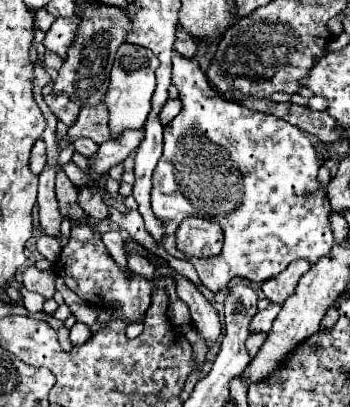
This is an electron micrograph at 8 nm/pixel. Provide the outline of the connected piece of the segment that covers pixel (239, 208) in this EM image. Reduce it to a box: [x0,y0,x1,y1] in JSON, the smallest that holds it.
[152,54,334,292]

